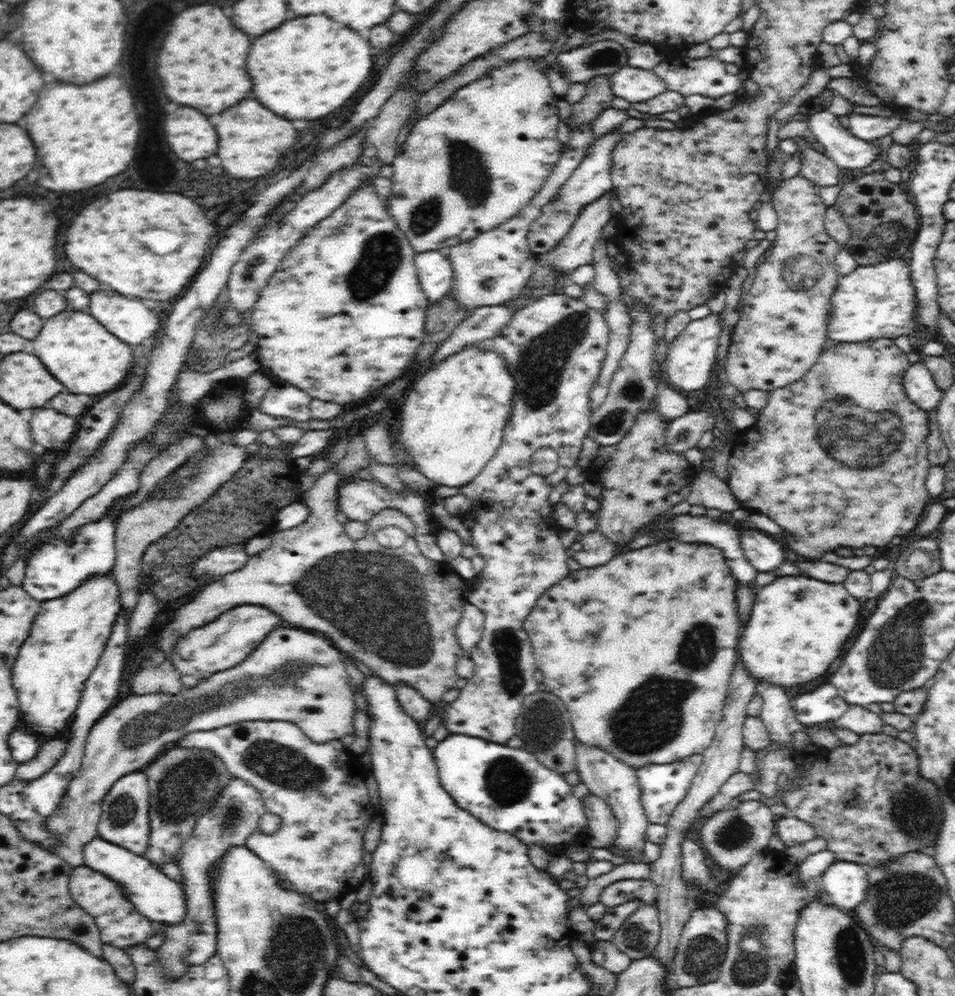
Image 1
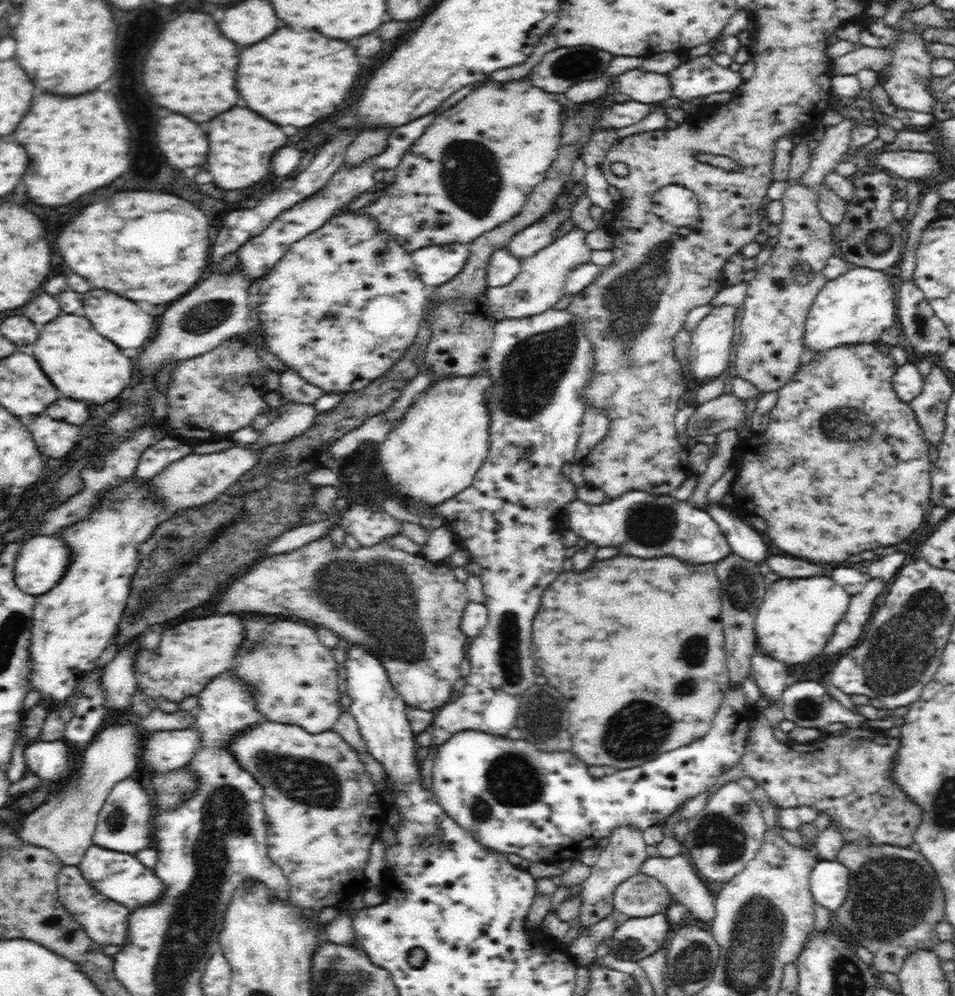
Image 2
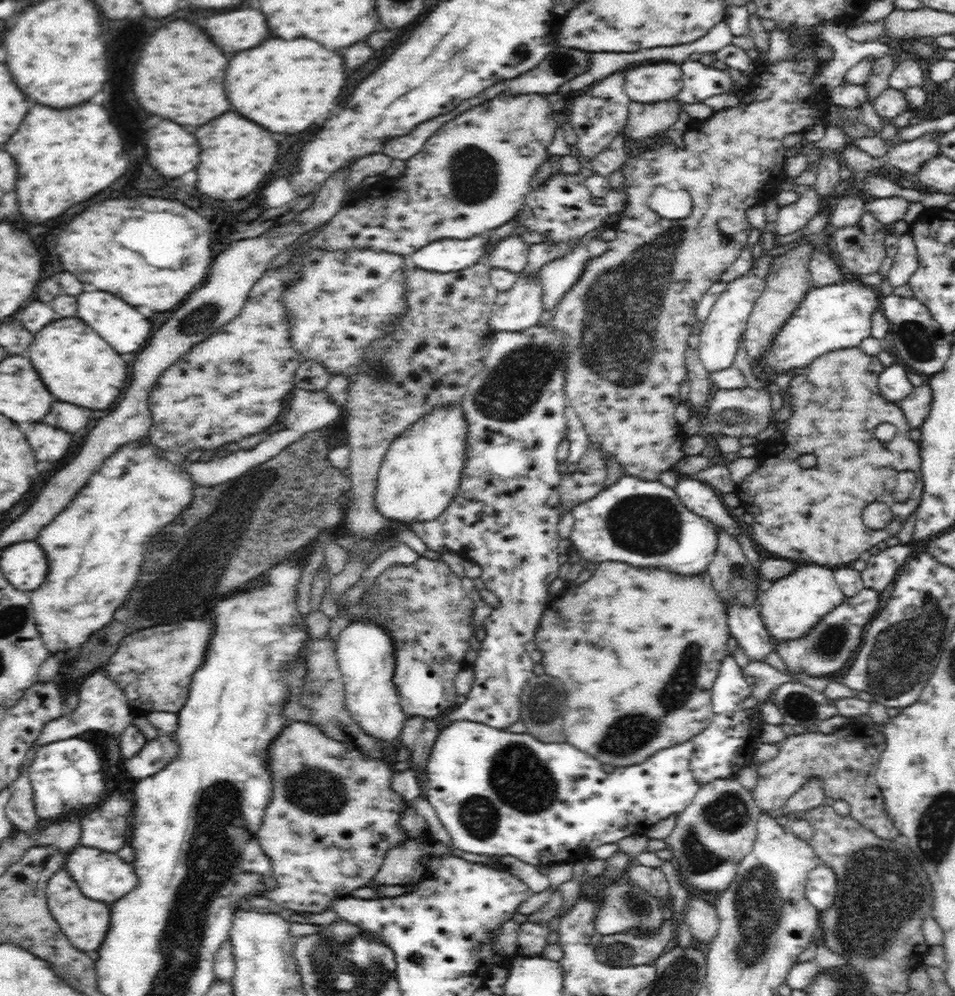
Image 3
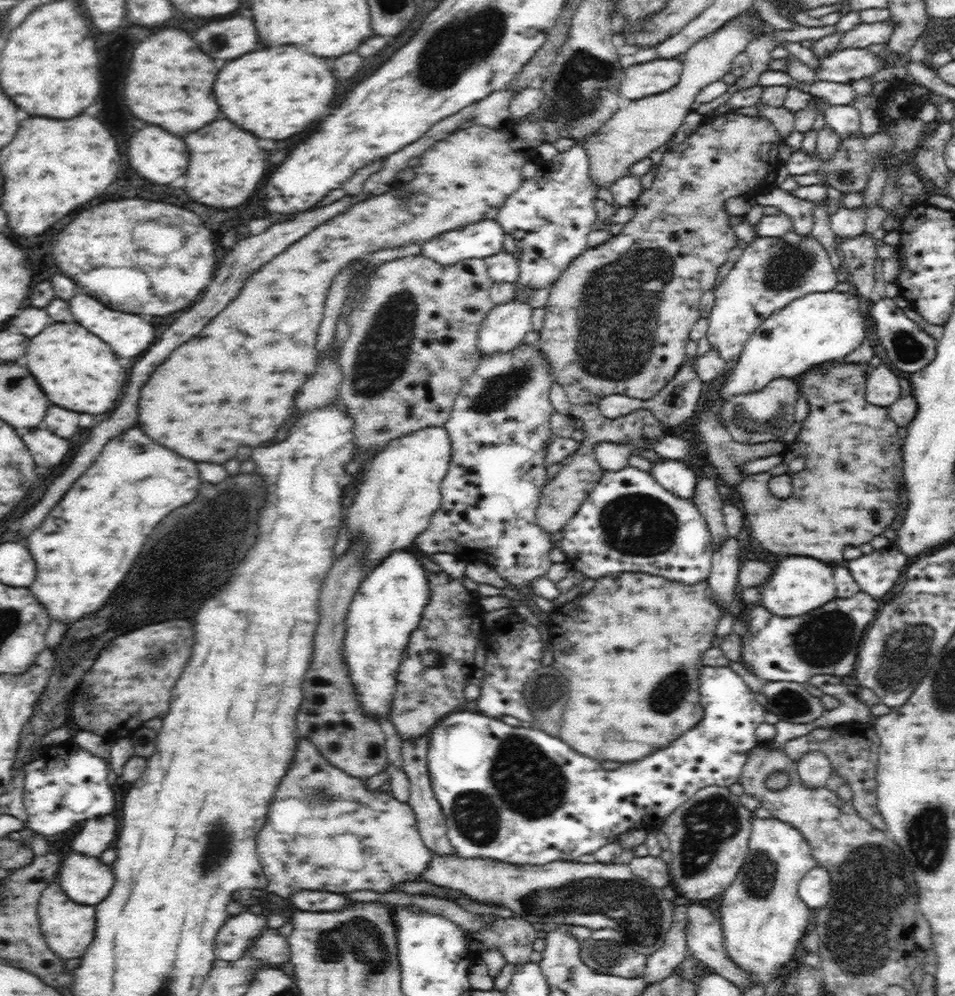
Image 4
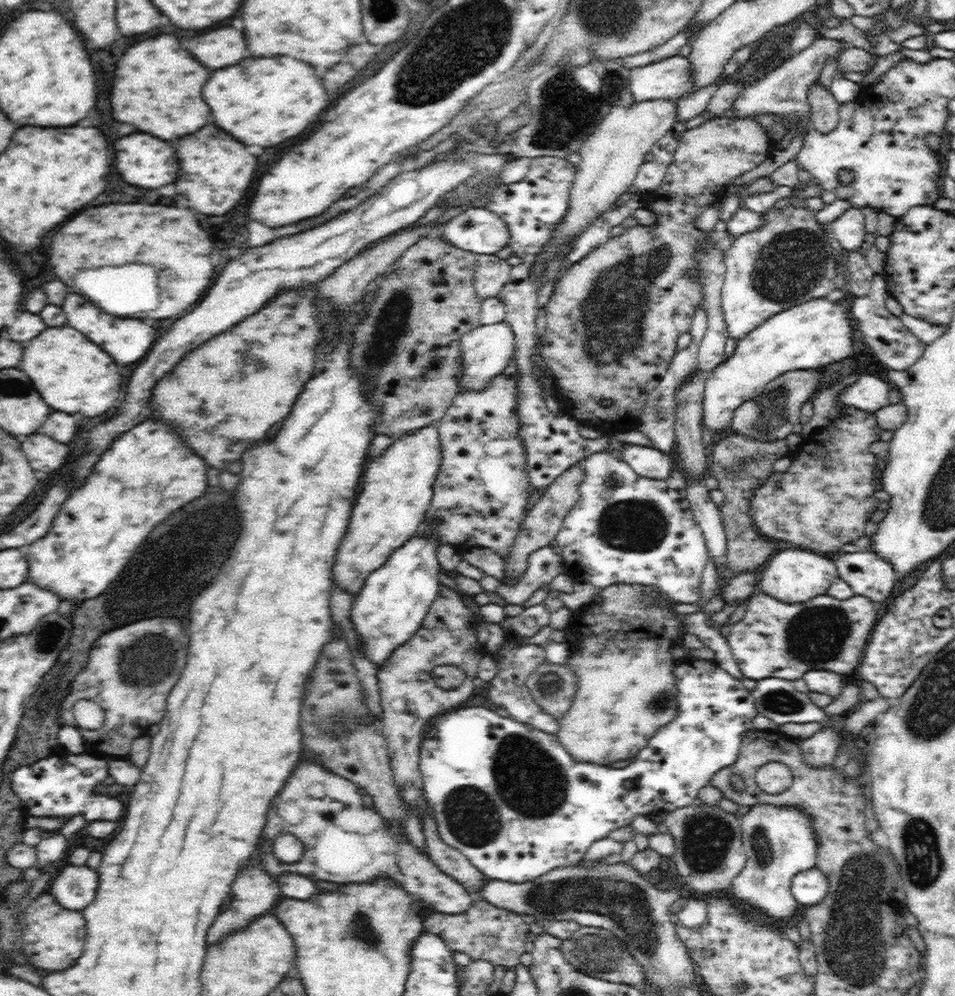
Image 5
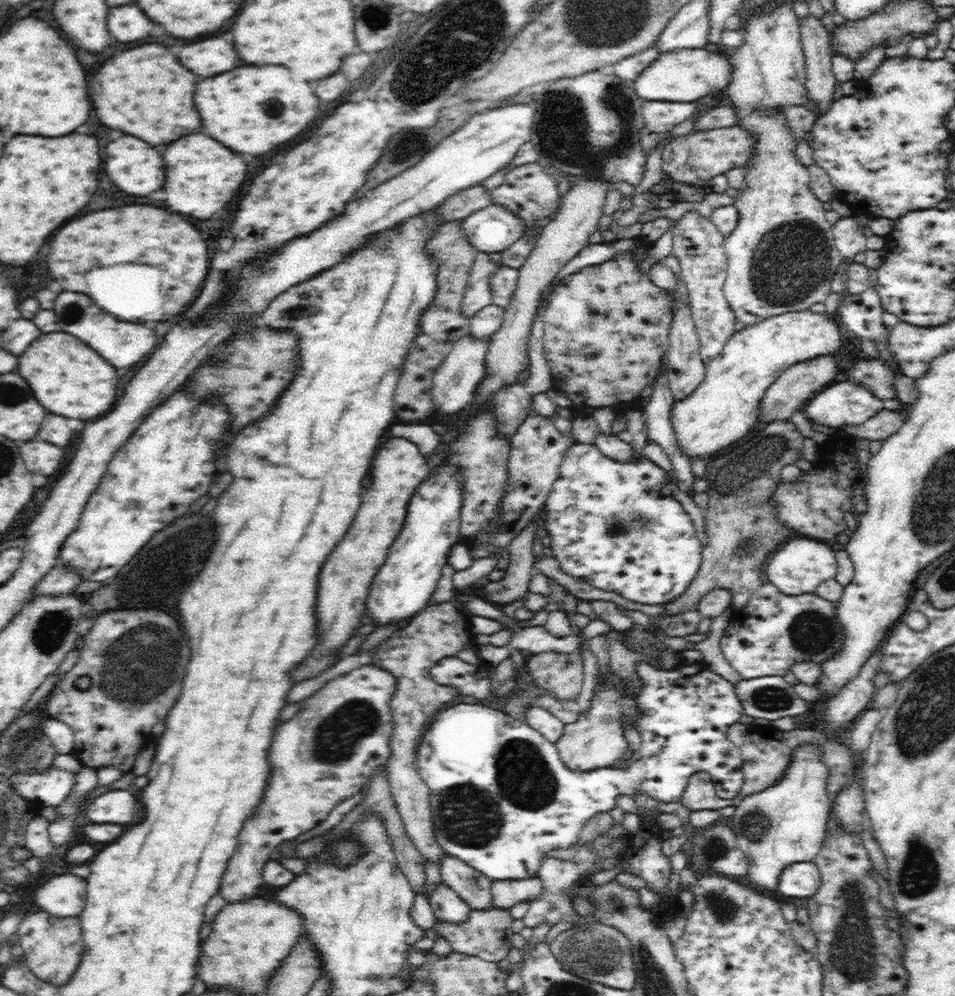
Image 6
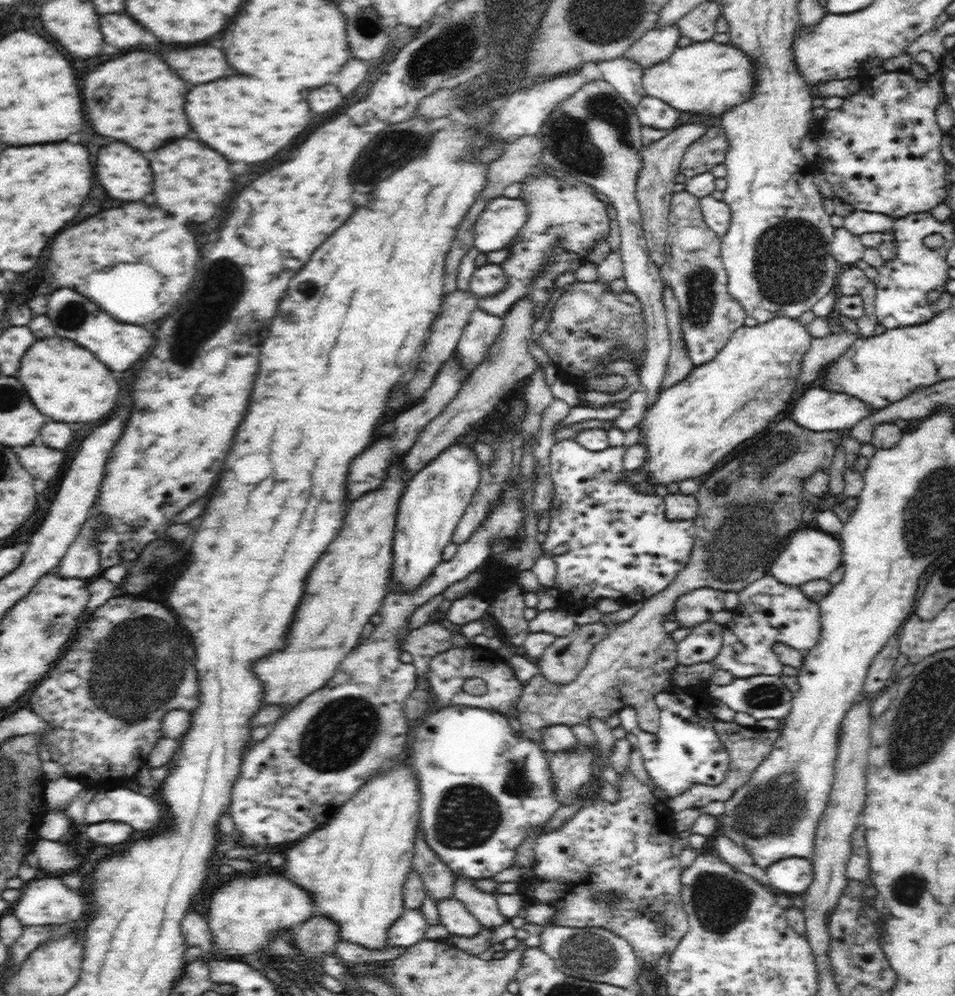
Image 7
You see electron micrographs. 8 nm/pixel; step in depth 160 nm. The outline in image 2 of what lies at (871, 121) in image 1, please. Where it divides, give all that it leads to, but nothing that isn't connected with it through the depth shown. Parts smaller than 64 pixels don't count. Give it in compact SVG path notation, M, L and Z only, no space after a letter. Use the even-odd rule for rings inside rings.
M846 118L838 125L826 128L824 137L809 154L809 165L799 182L808 188L822 184L828 172L835 172L836 164L843 159L843 154L850 144L850 130L860 122Z

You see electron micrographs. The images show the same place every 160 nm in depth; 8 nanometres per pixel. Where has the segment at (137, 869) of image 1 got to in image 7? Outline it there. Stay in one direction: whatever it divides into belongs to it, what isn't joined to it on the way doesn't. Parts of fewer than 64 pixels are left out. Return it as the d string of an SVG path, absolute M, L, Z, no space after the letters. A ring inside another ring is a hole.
M61 877L34 879L24 884L18 902L14 906L14 916L23 927L42 925L61 925L80 919L84 910L82 891L72 890L62 883Z

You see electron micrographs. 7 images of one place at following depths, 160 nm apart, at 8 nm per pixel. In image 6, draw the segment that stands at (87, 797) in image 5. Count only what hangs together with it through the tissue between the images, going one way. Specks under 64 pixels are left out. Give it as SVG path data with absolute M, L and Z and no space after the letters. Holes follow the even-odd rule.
M50 766L45 772L21 773L8 781L13 790L25 800L40 802L42 807L56 807L72 794L75 774ZM109 791L98 796L88 807L91 823L130 824L138 812L136 791Z

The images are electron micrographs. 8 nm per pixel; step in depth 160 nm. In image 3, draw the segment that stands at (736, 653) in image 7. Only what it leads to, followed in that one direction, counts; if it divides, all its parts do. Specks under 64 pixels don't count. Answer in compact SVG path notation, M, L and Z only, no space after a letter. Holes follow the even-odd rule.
M864 588L825 614L803 637L774 641L775 653L782 658L789 672L803 672L808 676L823 676L838 672L846 666L852 652L857 650L867 624L878 610L878 592Z

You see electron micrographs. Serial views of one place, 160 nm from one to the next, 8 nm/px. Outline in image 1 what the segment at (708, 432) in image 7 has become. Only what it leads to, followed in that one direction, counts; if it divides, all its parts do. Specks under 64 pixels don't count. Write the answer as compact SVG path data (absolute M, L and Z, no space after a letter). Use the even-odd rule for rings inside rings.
M895 259L873 266L859 265L854 272L841 277L830 298L830 320L827 338L840 342L864 342L876 338L894 339L917 330L916 289L912 287L909 260Z

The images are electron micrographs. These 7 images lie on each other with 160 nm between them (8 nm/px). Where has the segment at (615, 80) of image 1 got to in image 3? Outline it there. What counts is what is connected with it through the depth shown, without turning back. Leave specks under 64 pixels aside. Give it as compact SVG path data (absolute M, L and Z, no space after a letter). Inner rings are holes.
M672 62L638 64L625 71L623 85L631 101L665 101L682 90L682 69Z

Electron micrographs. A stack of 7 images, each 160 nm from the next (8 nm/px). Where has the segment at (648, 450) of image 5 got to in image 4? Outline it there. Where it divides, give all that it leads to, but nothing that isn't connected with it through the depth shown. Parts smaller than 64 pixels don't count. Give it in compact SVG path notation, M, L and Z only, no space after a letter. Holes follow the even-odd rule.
M662 459L652 463L649 473L672 494L693 502L697 475L692 471L687 460Z

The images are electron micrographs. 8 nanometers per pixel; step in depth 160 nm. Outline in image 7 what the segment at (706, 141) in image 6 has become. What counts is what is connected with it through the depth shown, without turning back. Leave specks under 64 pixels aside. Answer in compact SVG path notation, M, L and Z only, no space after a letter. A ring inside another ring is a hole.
M720 126L708 128L688 148L680 161L679 172L687 178L708 172L717 164L725 162L728 139Z

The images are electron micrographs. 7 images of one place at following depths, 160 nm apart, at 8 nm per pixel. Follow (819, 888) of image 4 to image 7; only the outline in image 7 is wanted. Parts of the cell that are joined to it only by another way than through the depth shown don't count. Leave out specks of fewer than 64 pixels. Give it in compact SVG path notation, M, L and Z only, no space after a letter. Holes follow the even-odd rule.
M786 858L765 870L768 882L782 892L804 892L814 877L814 869L808 859Z

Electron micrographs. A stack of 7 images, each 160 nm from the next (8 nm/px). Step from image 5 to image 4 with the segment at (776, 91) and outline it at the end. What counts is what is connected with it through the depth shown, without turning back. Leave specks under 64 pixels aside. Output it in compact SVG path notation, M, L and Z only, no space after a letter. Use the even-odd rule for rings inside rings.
M887 19L871 24L860 23L844 32L838 44L838 51L845 49L870 48L889 42L893 31L892 21Z

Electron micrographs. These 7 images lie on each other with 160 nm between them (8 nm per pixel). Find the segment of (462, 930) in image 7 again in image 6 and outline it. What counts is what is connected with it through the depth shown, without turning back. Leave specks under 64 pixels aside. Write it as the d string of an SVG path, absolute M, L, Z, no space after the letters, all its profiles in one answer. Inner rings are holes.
M440 883L430 894L428 902L432 905L432 910L437 920L460 924L468 920L471 908L464 902L454 889Z

